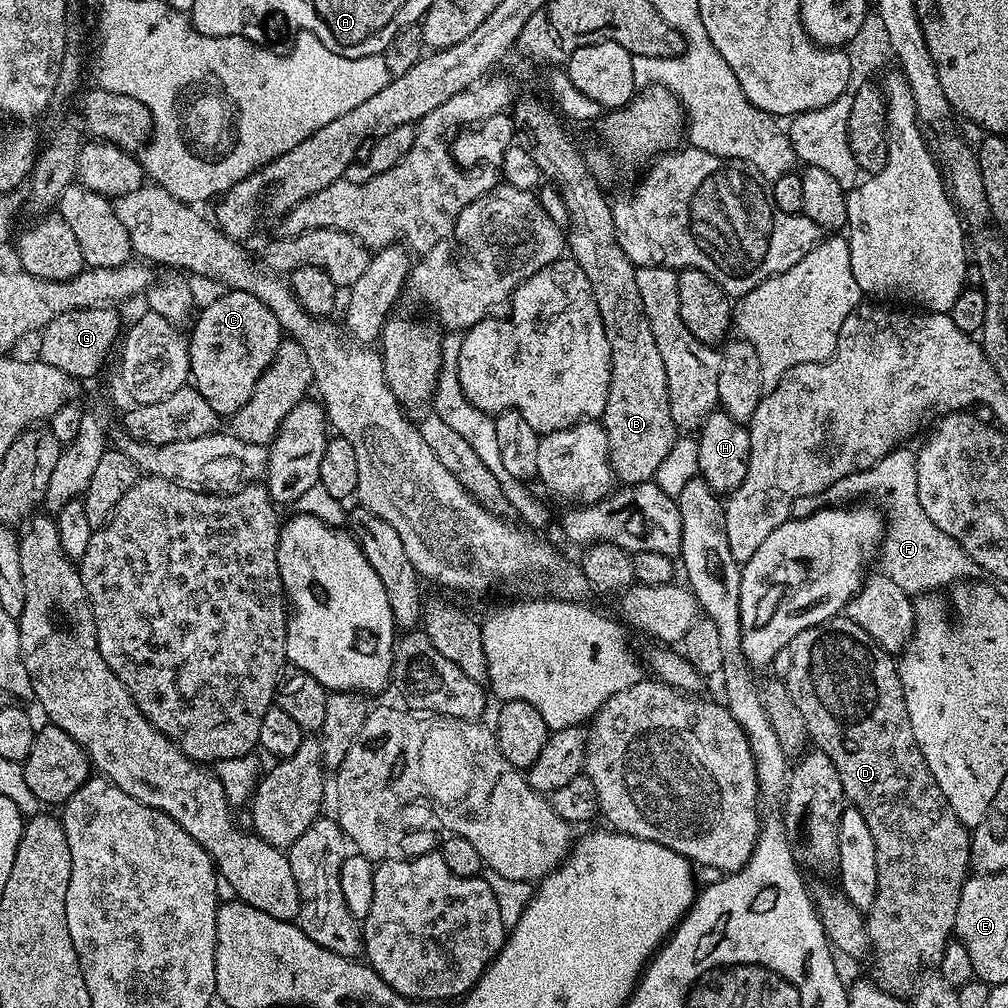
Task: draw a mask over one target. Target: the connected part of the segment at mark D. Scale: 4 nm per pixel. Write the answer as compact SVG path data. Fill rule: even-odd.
M843 614L821 624L812 624L806 630L799 632L788 645L786 652L787 656L789 655L786 683L790 690L790 698L794 698L798 710L802 710L802 718L806 718L808 739L819 752L826 754L826 758L830 758L830 762L834 762L834 770L838 770L838 778L842 778L845 801L856 808L862 814L862 818L866 818L866 826L870 826L870 835L874 837L874 858L878 858L878 894L874 894L874 906L870 906L866 914L870 956L871 960L873 959L871 979L877 987L890 993L891 996L907 997L918 983L918 977L921 975L920 967L923 964L939 965L946 946L953 939L958 918L958 898L962 894L964 881L970 875L972 837L969 829L965 828L958 818L958 814L954 814L950 802L946 802L946 794L942 794L938 782L934 782L934 774L930 774L926 766L926 758L922 750L918 750L918 742L910 726L910 714L906 714L906 698L900 681L900 670L891 653L878 646L874 638L870 638L870 634L862 630L862 626L850 622Z

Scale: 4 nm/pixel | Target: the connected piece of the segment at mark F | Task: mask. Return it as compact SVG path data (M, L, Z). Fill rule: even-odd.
M906 446L893 449L866 471L844 475L834 481L824 493L796 499L791 506L791 517L804 519L828 505L848 504L863 497L860 496L862 494L874 496L885 518L885 535L879 553L881 573L897 583L908 595L916 596L934 590L936 586L973 579L973 575L979 573L979 568L954 538L942 533L927 517L926 510L918 499L915 451L904 447Z

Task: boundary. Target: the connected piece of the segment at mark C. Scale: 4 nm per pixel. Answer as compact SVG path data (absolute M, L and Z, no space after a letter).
M231 290L223 294L195 317L192 336L190 332L187 337L188 370L191 383L210 402L210 410L230 418L250 402L258 378L262 378L278 350L282 333L278 318L254 294Z

